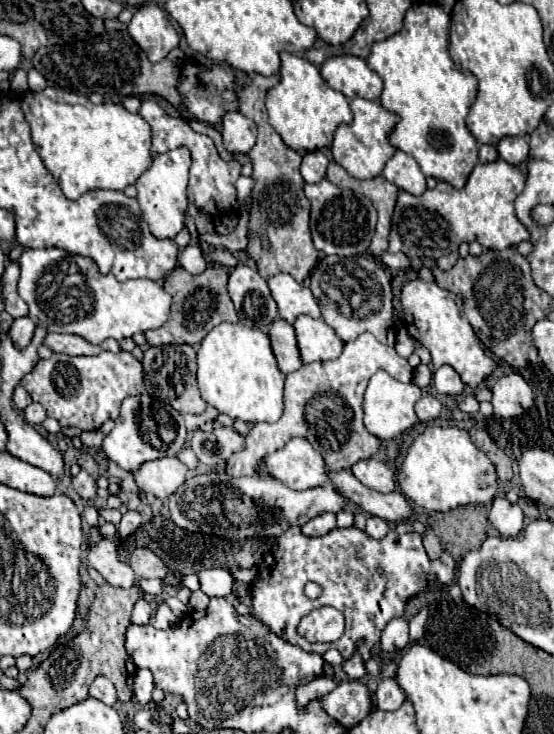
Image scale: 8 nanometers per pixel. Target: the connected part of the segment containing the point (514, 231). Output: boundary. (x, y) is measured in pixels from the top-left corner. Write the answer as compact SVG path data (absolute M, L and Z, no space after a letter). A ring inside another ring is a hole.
M496 159L494 163L478 163L466 185L462 189L454 189L446 181L438 181L434 189L426 189L424 195L416 197L406 191L400 191L396 209L392 215L390 229L390 247L392 253L406 253L408 257L430 257L440 259L460 247L460 243L478 241L488 249L508 249L528 239L528 231L516 219L514 199L522 193L526 177L520 169L506 163L504 159ZM428 211L438 215L428 215Z

